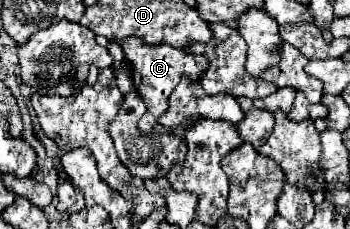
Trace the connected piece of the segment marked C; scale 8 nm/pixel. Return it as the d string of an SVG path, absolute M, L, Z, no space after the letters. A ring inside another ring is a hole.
M126 38L122 42L118 42L124 50L124 58L132 68L132 82L138 90L138 94L142 96L144 104L146 104L146 114L140 118L138 130L144 134L154 132L164 132L164 128L158 124L158 118L166 112L168 108L168 96L172 94L172 90L176 88L176 84L180 82L182 74L190 74L192 80L200 80L200 76L206 72L206 58L202 56L194 56L194 54L186 54L184 50L160 44L160 46L146 46L140 38Z

